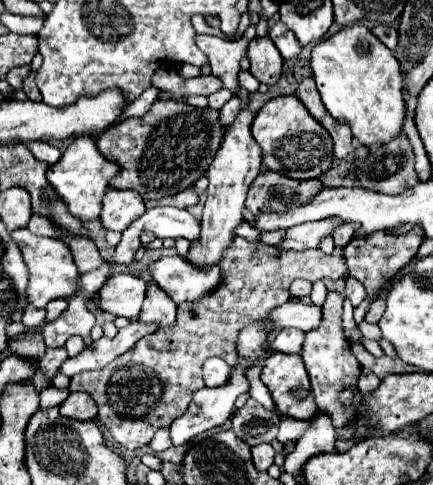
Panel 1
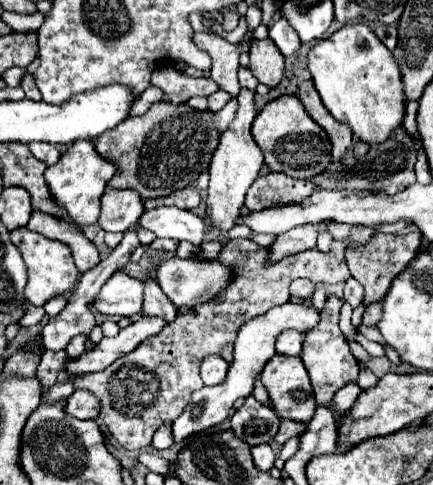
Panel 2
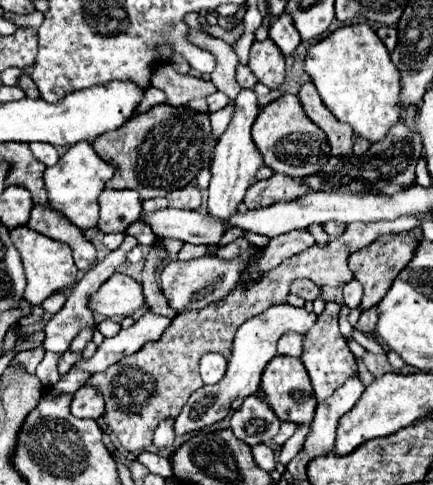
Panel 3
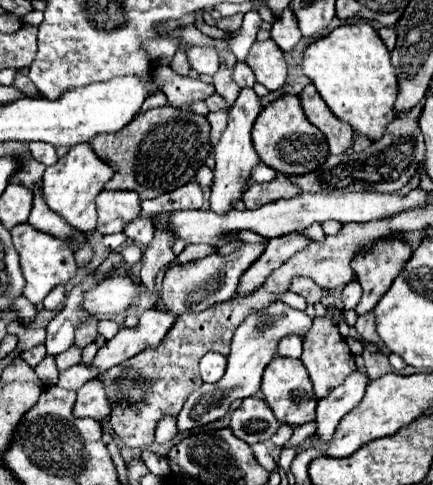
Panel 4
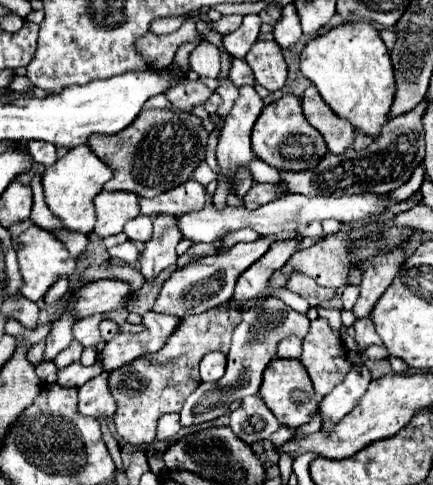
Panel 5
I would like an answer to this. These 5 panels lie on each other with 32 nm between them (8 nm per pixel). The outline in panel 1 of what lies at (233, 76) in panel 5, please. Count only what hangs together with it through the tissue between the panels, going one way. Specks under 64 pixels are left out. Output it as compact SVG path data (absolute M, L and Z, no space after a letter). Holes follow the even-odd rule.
M240 72L240 74L238 74L238 82L240 82L240 86L242 86L244 90L248 90L248 92L256 92L258 86L260 86L260 82L258 82L250 72Z

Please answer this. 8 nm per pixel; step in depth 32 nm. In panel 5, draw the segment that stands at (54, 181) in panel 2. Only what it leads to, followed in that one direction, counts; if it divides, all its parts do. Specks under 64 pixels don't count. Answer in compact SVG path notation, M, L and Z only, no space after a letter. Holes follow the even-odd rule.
M88 144L70 148L66 156L62 156L56 164L48 166L42 174L42 186L48 208L74 232L92 232L96 224L96 210L94 210L94 196L102 192L106 180L112 178L112 168L108 168Z

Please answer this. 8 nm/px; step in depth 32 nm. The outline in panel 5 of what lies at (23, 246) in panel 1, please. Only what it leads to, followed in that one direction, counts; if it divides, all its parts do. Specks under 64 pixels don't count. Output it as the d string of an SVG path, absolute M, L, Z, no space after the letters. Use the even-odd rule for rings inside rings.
M30 220L14 224L12 228L8 228L12 234L12 244L14 250L18 254L18 264L20 264L20 274L24 278L24 286L20 290L20 294L32 302L38 302L40 298L46 296L46 292L52 288L52 284L56 280L60 280L62 276L72 276L76 270L76 260L70 256L70 252L64 248L64 244L50 232L34 226Z

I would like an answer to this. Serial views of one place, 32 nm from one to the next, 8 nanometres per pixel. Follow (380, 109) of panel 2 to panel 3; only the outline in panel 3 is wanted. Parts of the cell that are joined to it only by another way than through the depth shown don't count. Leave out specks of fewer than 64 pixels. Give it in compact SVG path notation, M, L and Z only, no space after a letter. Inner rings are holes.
M354 24L354 26L342 26L336 32L332 32L328 38L316 42L308 54L306 54L306 72L310 74L316 90L320 92L322 102L326 108L340 120L352 126L352 130L368 140L368 142L380 142L388 136L390 128L400 122L400 72L392 64L388 48L382 44L382 40L376 36L376 32L368 24Z

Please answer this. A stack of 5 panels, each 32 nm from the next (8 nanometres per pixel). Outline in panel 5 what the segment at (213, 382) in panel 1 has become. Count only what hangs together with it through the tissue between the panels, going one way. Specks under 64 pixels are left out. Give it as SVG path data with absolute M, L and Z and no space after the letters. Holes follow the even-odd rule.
M210 352L200 362L200 378L202 382L216 382L224 376L226 356L222 352Z

